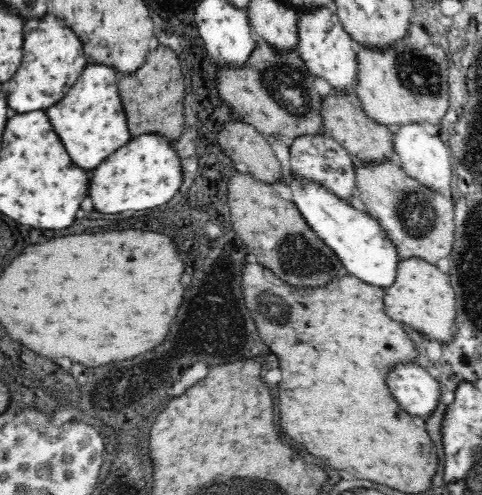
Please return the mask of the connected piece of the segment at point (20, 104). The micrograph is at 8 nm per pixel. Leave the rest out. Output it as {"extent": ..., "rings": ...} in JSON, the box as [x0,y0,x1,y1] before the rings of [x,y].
{"extent":[4,14,86,112],"rings":[[[44,14],[42,18],[30,18],[24,26],[24,58],[10,82],[4,82],[8,104],[16,112],[46,110],[64,98],[66,90],[74,86],[82,70],[86,68],[86,56],[82,42],[72,28],[56,14]]]}

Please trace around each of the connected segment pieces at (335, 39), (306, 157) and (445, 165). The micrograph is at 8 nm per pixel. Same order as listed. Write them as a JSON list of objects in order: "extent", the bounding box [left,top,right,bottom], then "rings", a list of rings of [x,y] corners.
[{"extent":[298,8,358,93],"rings":[[[334,8],[299,11],[298,51],[310,74],[322,78],[336,92],[354,93],[358,84],[355,40],[344,30]]]},{"extent":[290,134,356,204],"rings":[[[316,134],[299,136],[293,140],[290,148],[291,174],[299,180],[320,184],[336,198],[343,200],[346,204],[352,204],[356,198],[356,166],[353,157],[339,143],[327,134]]]},{"extent":[394,124,452,195],"rings":[[[408,124],[394,130],[397,161],[410,178],[432,191],[449,195],[452,189],[452,161],[447,144],[441,140],[440,128],[431,124]]]}]

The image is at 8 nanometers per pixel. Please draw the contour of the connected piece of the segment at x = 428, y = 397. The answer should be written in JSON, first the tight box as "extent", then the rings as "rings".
{"extent":[388,362,440,418],"rings":[[[416,362],[398,364],[388,376],[388,386],[398,404],[412,416],[430,418],[438,408],[440,384]]]}

